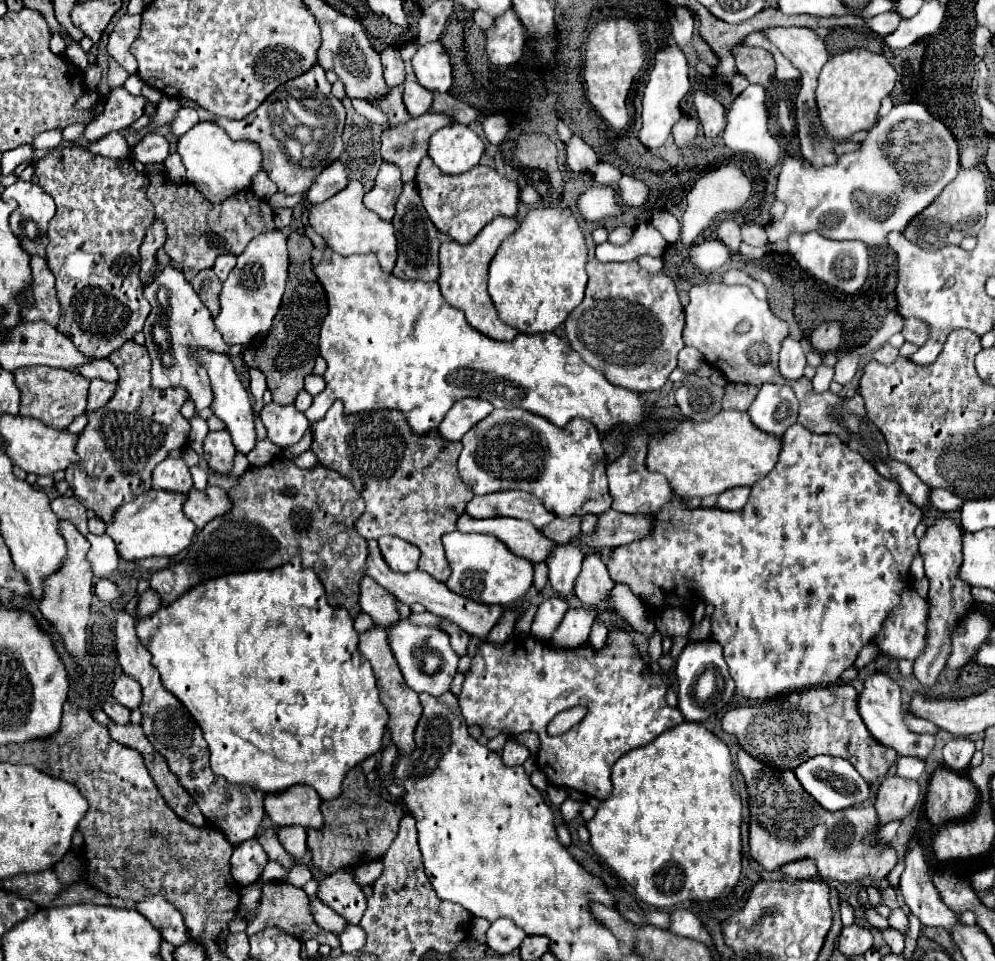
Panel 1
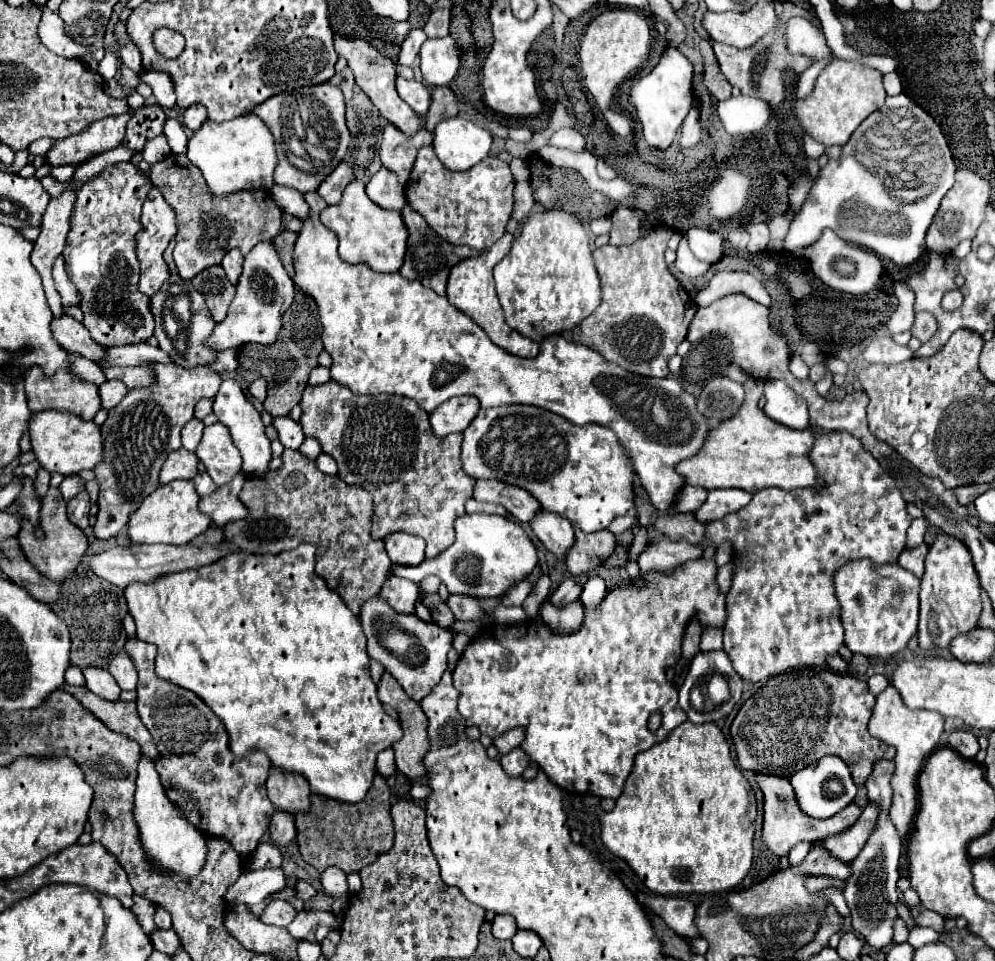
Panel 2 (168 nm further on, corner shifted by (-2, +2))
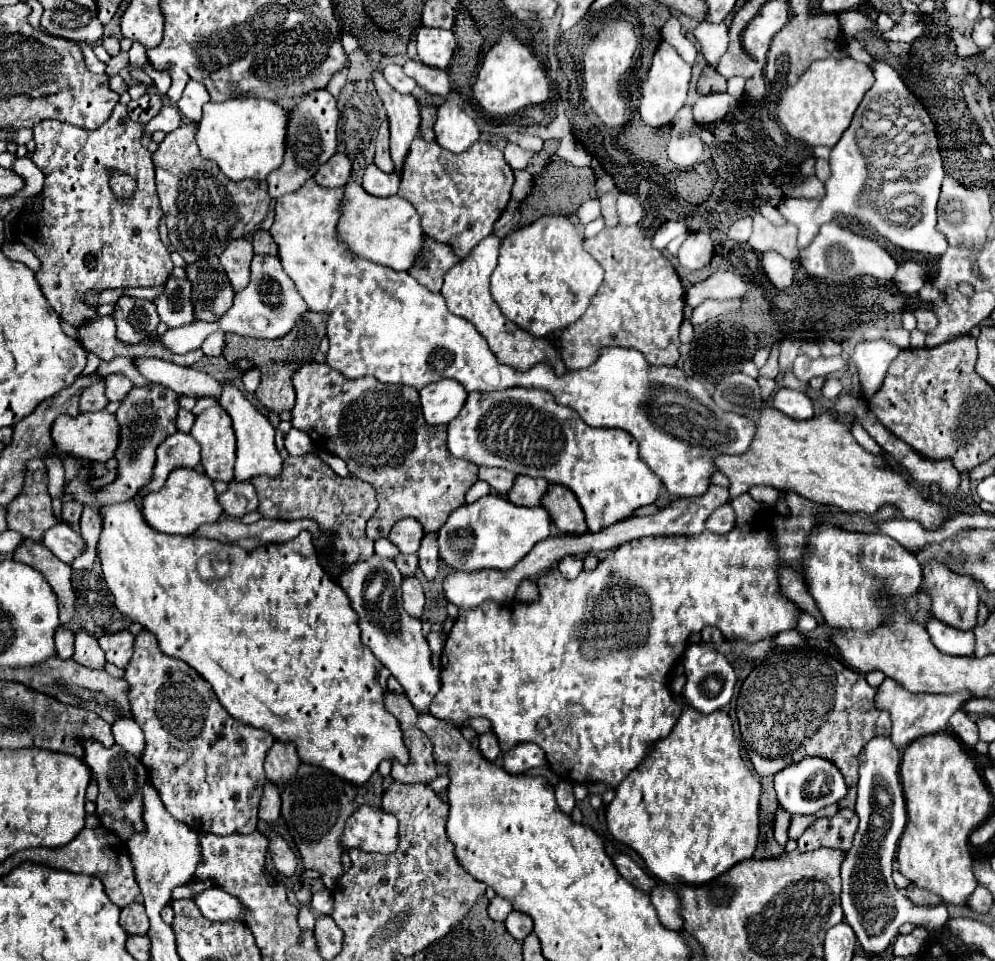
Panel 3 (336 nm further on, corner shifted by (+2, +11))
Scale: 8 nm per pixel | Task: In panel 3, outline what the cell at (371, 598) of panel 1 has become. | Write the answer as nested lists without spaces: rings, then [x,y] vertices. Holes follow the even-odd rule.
[[[404,578],[402,582],[402,600],[404,600],[404,610],[410,616],[422,616],[424,610],[424,590],[418,578]]]

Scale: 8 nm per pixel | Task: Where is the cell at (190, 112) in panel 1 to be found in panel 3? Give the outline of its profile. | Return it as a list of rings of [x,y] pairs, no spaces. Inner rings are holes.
[[[188,82],[184,88],[182,98],[178,100],[178,110],[182,112],[182,116],[186,116],[190,122],[198,122],[202,116],[202,106],[210,102],[208,90],[206,86],[202,86],[200,82]]]

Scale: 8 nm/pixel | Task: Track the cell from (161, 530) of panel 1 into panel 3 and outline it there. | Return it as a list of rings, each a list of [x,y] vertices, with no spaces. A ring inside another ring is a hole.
[[[176,468],[158,492],[148,492],[142,498],[142,514],[146,524],[156,532],[186,536],[206,522],[216,522],[222,514],[222,506],[218,504],[212,480],[206,474],[198,474],[190,468]]]

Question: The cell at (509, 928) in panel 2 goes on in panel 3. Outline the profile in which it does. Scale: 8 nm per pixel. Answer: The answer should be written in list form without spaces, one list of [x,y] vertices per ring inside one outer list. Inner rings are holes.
[[[494,896],[494,898],[490,900],[488,916],[490,916],[492,920],[504,922],[506,916],[508,916],[510,912],[512,912],[512,904],[510,904],[510,900],[504,900],[504,898],[500,898],[500,896]]]

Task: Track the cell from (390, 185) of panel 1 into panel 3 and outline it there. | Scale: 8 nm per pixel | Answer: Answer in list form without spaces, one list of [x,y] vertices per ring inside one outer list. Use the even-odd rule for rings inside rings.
[[[370,164],[362,176],[362,186],[366,188],[366,192],[380,198],[394,196],[398,192],[398,184],[400,184],[398,174],[386,174],[376,164]]]

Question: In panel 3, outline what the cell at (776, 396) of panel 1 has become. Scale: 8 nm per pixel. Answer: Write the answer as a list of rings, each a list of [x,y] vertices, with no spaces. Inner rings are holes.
[[[780,388],[772,398],[772,406],[794,420],[808,420],[814,416],[812,400],[804,392],[790,388]]]

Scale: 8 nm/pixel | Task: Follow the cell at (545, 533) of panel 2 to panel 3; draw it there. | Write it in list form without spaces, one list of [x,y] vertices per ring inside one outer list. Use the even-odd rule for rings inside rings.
[[[516,476],[516,482],[508,494],[508,500],[512,504],[524,506],[524,508],[538,508],[544,506],[542,500],[548,492],[548,482],[542,478],[530,478],[530,476]]]

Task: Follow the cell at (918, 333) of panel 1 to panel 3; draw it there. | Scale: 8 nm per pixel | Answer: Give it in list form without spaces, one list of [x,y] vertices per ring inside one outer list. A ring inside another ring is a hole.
[[[918,308],[918,310],[914,310],[914,316],[916,316],[916,322],[918,322],[918,330],[922,330],[926,334],[932,332],[936,328],[936,324],[938,324],[938,318],[936,318],[936,314],[932,310]]]

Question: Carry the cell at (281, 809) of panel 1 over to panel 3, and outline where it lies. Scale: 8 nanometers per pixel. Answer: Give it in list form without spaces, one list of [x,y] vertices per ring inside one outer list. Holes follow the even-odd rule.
[[[274,742],[264,762],[266,778],[272,784],[286,784],[288,780],[292,780],[298,772],[298,766],[300,758],[296,754],[294,744],[282,744],[282,742]]]

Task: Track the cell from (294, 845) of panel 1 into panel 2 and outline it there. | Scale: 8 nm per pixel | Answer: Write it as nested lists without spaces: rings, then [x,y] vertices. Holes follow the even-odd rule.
[[[276,809],[270,821],[270,837],[276,845],[288,845],[296,837],[294,815],[288,811]]]

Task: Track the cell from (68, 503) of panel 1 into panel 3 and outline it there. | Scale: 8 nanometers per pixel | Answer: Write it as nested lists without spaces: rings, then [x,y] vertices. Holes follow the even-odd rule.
[[[66,500],[62,504],[62,520],[68,524],[76,524],[80,520],[82,514],[82,504],[78,504],[78,500]]]

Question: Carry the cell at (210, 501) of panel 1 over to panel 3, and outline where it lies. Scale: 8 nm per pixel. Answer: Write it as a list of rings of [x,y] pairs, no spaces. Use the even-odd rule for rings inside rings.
[[[232,478],[228,482],[226,492],[218,494],[218,502],[224,508],[224,512],[232,518],[240,518],[240,516],[256,510],[256,506],[258,506],[254,486],[250,482],[240,482],[236,478]]]

